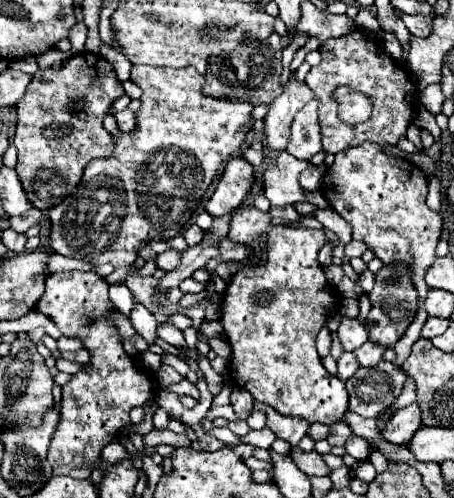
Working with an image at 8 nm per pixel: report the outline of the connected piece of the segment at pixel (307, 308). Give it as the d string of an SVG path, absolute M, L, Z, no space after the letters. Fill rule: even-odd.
M241 207L231 217L227 239L259 247L263 235L267 235L267 263L257 269L237 271L221 301L219 321L233 349L231 377L235 385L247 389L255 401L273 407L281 415L333 425L347 411L347 389L337 375L325 371L315 349L317 333L339 307L339 295L335 287L327 283L323 267L317 261L317 251L327 237L321 229L275 227L271 225L271 215L257 207ZM265 289L275 293L273 303L265 307L255 305L251 297Z

